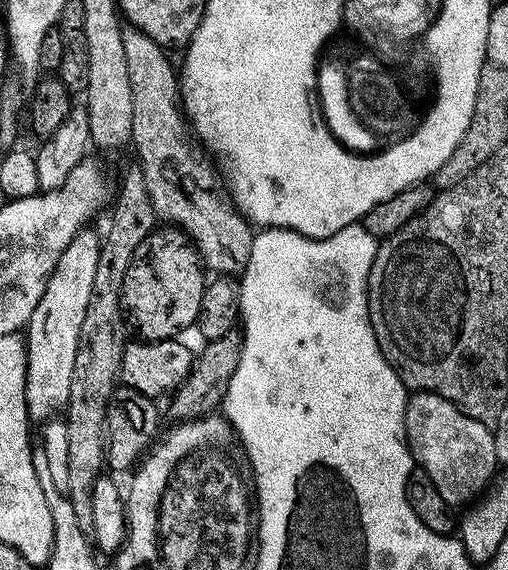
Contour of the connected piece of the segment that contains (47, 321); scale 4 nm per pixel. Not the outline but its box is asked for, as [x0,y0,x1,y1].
[25,227,101,423]

